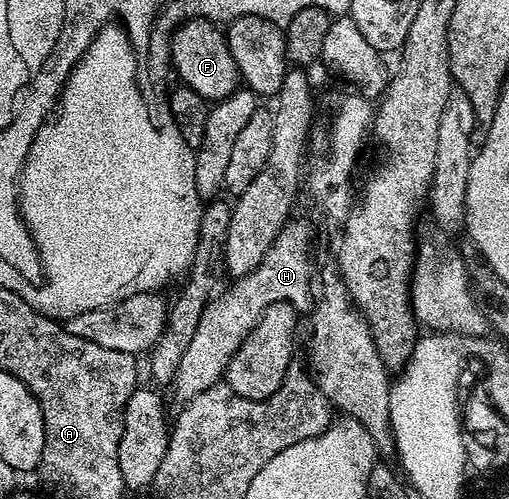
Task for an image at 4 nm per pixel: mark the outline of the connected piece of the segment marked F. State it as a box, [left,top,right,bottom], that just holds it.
[171,17,241,103]

